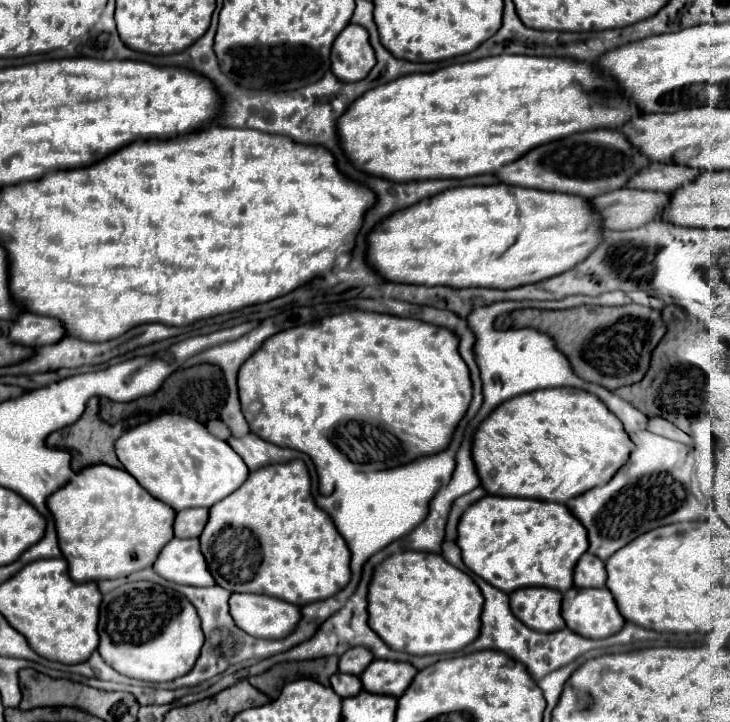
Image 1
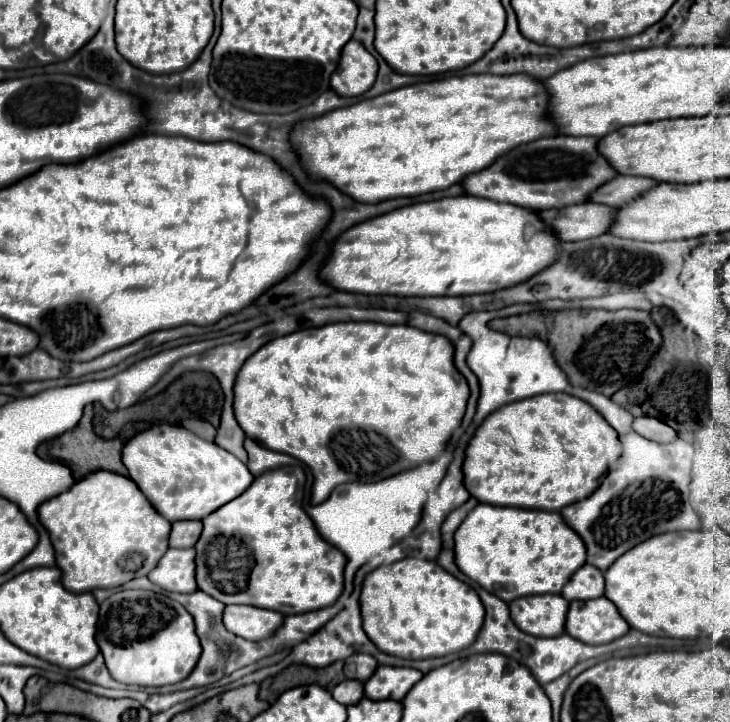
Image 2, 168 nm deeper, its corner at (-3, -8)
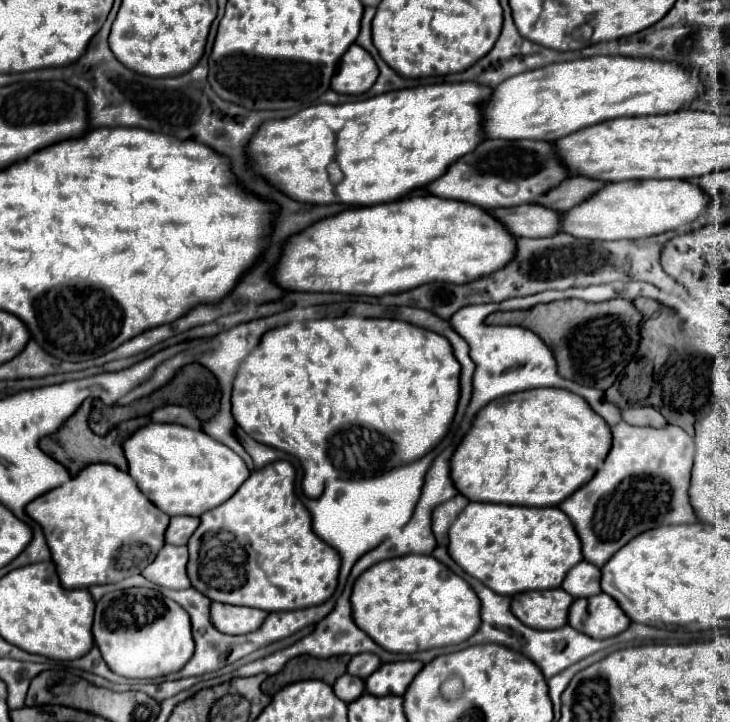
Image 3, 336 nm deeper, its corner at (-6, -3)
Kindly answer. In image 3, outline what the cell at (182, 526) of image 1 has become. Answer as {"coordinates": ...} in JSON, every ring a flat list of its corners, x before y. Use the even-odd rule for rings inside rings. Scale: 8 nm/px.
{"coordinates":[[171,517,171,523,165,533,165,543,185,545,197,527,199,527,199,517]]}

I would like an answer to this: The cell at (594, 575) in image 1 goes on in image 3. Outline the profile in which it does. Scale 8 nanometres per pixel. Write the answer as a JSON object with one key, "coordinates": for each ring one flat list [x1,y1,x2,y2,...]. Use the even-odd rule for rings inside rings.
{"coordinates":[[581,561,577,563,569,573,567,579,563,581,563,589,571,597,593,597,601,593,601,569,595,567,593,563]]}

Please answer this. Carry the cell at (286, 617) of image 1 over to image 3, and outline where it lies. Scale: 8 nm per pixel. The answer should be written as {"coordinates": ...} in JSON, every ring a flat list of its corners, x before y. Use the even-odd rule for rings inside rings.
{"coordinates":[[213,603,211,607,211,621,219,631,229,635,253,633,263,625,267,615,269,613,261,609,237,607,237,605,225,605,225,603]]}

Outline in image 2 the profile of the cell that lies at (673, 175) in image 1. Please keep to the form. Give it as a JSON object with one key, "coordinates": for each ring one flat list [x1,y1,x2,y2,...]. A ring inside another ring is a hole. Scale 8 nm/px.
{"coordinates":[[616,176,616,180,608,180,604,188,596,188,592,192,592,202,596,204,608,204,612,208,620,208,626,202,634,200,648,188,652,188,656,182,650,178,640,178,640,176]]}

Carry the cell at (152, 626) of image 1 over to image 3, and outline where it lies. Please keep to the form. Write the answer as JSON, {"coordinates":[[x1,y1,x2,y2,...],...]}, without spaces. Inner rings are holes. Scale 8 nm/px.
{"coordinates":[[129,587,101,597,95,609,93,637,111,671,129,679,155,679,175,673,195,651,187,611,161,595,159,589,145,587]]}

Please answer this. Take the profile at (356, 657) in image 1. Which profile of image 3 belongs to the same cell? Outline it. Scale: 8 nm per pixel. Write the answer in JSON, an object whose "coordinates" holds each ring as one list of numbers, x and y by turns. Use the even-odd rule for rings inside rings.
{"coordinates":[[359,653,355,657,351,657,349,665,347,665,347,673,367,679,367,675,371,675,371,671,375,671,381,665,379,657,373,653]]}

